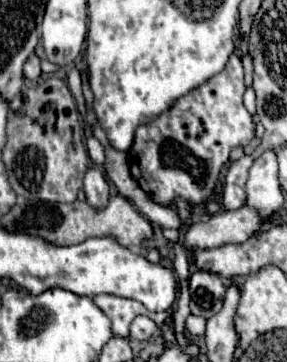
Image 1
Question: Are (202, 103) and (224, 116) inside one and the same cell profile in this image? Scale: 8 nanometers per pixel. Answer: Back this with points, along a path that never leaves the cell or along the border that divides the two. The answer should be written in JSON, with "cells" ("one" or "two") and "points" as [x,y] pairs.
{"cells":"one","points":[[208,119]]}

